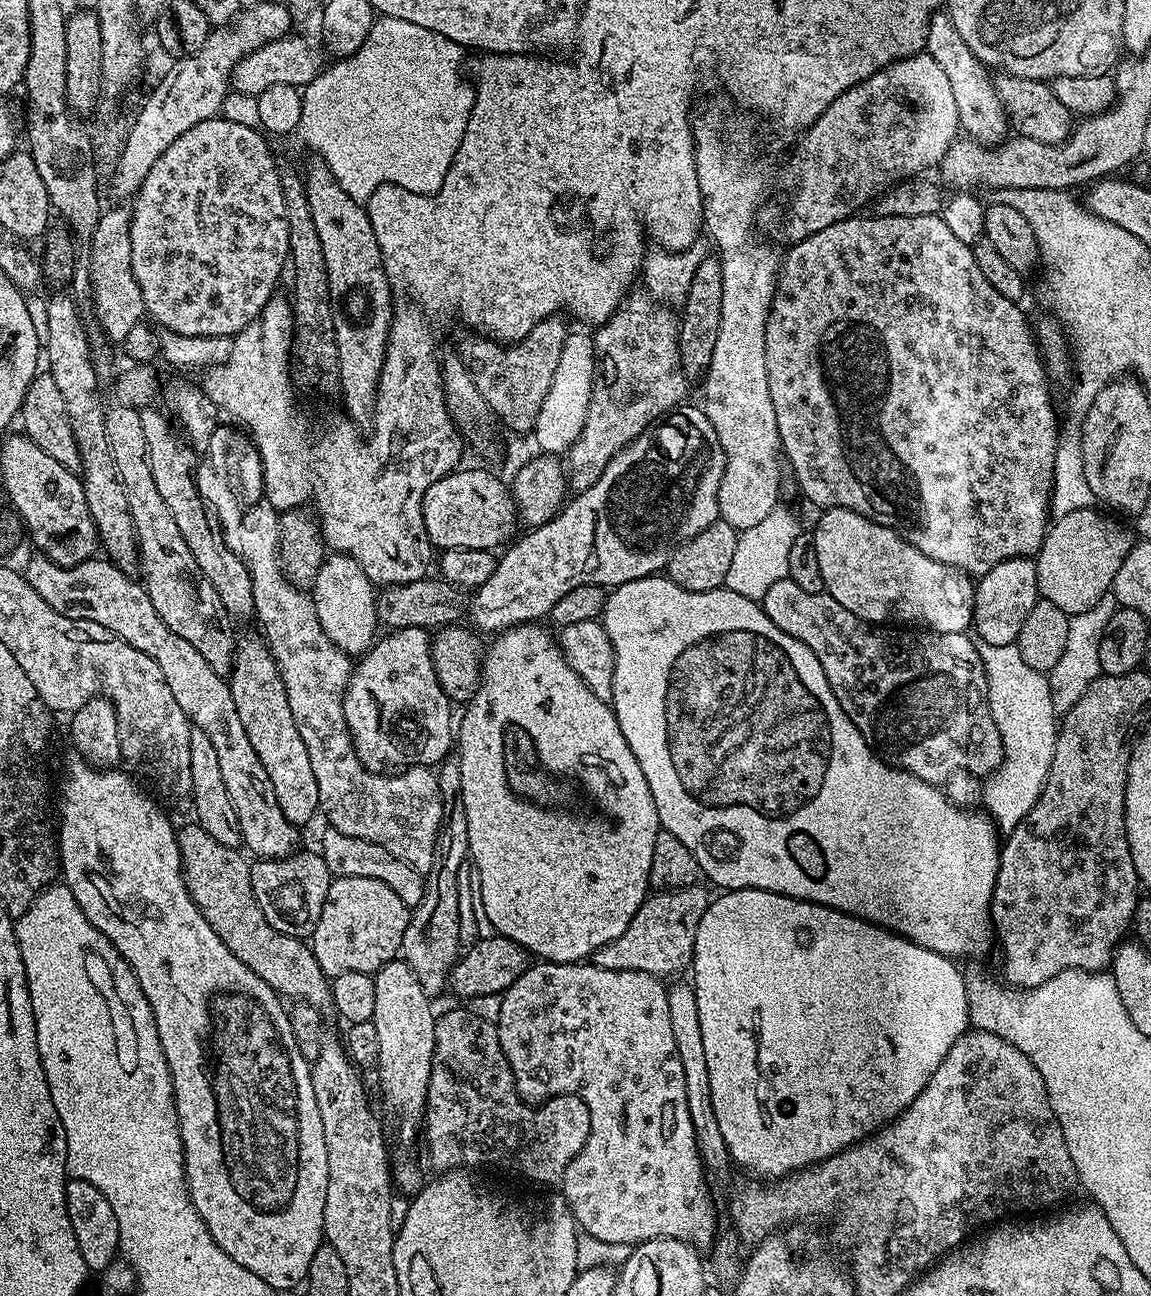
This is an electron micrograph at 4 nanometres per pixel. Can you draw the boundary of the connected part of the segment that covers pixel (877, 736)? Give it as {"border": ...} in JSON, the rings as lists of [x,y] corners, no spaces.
{"border":[[[789,579],[774,582],[774,586],[770,586],[770,590],[766,590],[762,607],[766,615],[770,618],[770,622],[774,622],[774,626],[778,626],[778,630],[782,630],[786,634],[798,638],[812,651],[814,658],[818,658],[818,662],[826,674],[826,682],[830,682],[830,690],[834,694],[834,698],[838,698],[842,710],[850,718],[850,722],[854,722],[854,726],[862,734],[864,741],[871,746],[872,751],[881,760],[885,760],[887,764],[892,765],[894,768],[901,768],[903,772],[909,772],[926,782],[940,786],[943,785],[944,779],[948,775],[959,768],[970,771],[981,778],[987,778],[1004,761],[1002,734],[998,734],[998,726],[994,722],[992,711],[986,702],[988,683],[986,682],[986,674],[984,673],[984,663],[980,657],[980,649],[977,641],[971,635],[963,632],[946,634],[945,632],[933,632],[931,630],[909,631],[904,626],[877,626],[875,623],[858,618],[850,610],[846,610],[846,606],[842,606],[842,602],[838,602],[832,596],[829,596],[827,591],[807,592],[806,590],[802,590],[802,586],[798,586],[794,581]]]}

